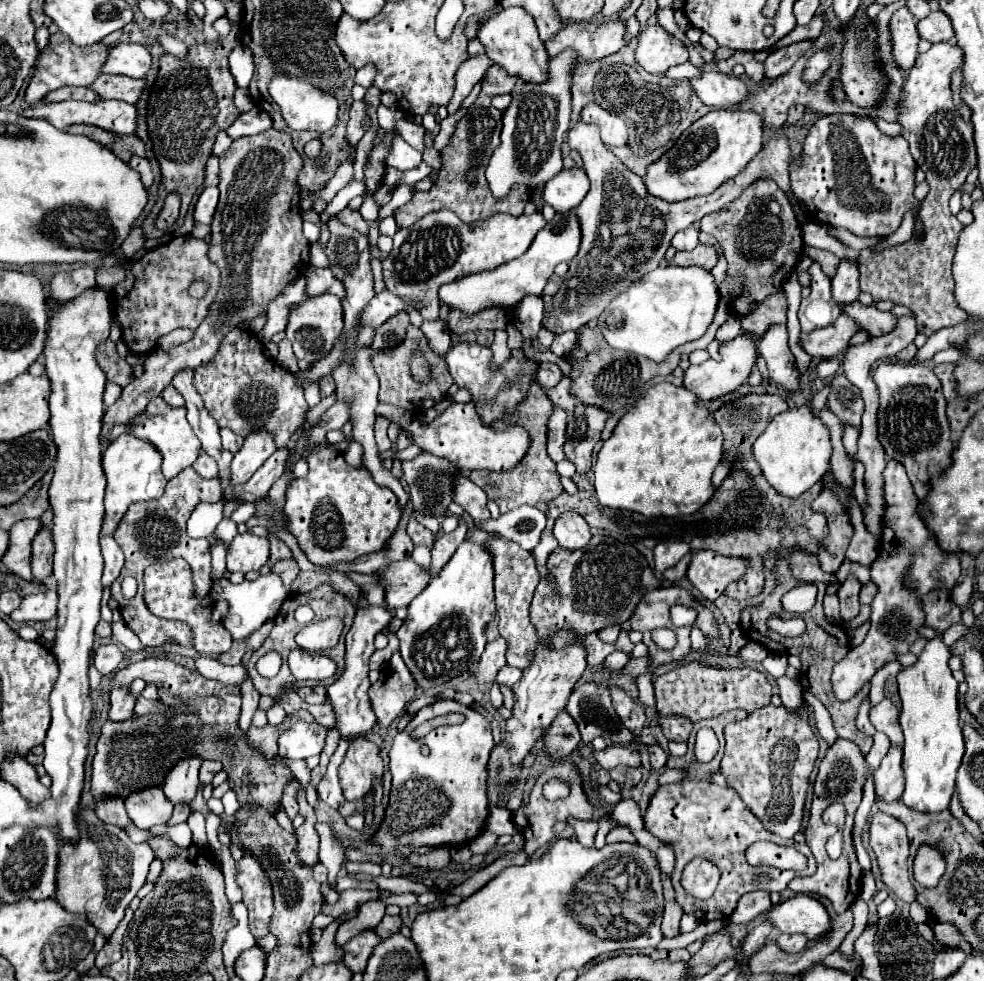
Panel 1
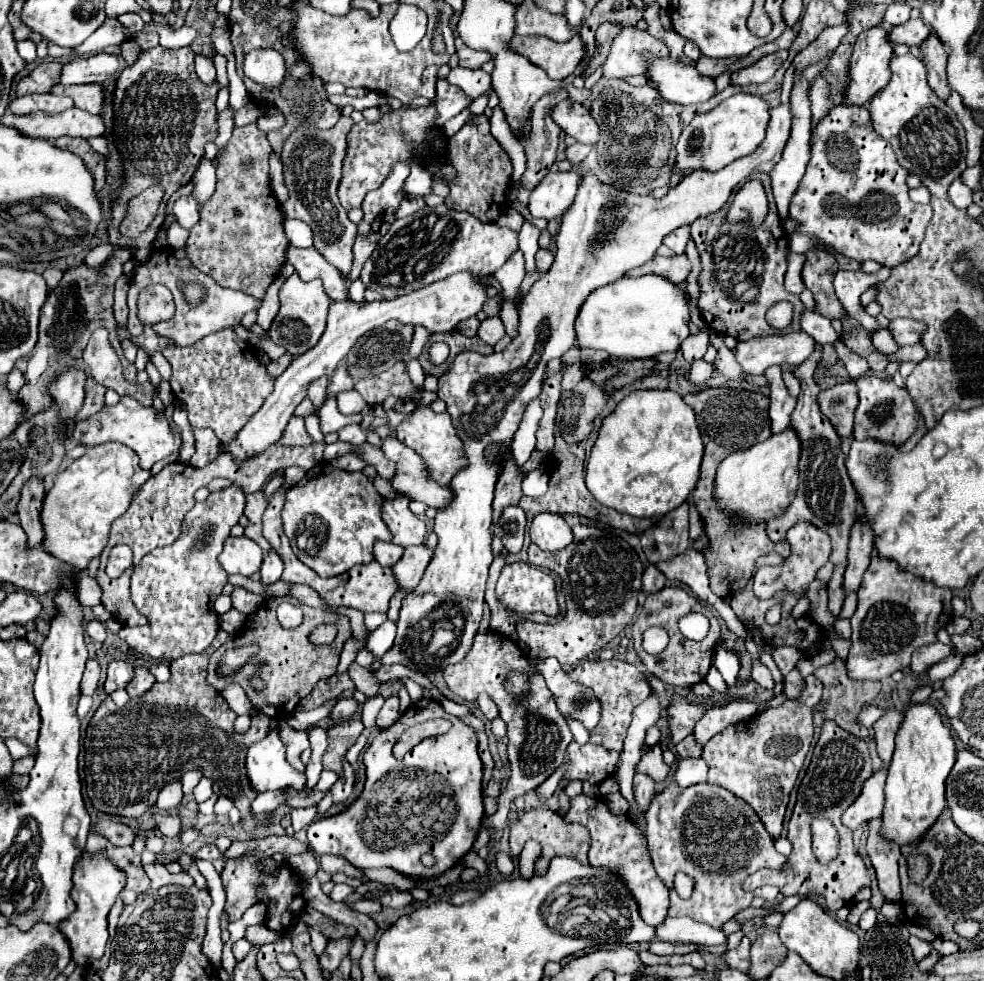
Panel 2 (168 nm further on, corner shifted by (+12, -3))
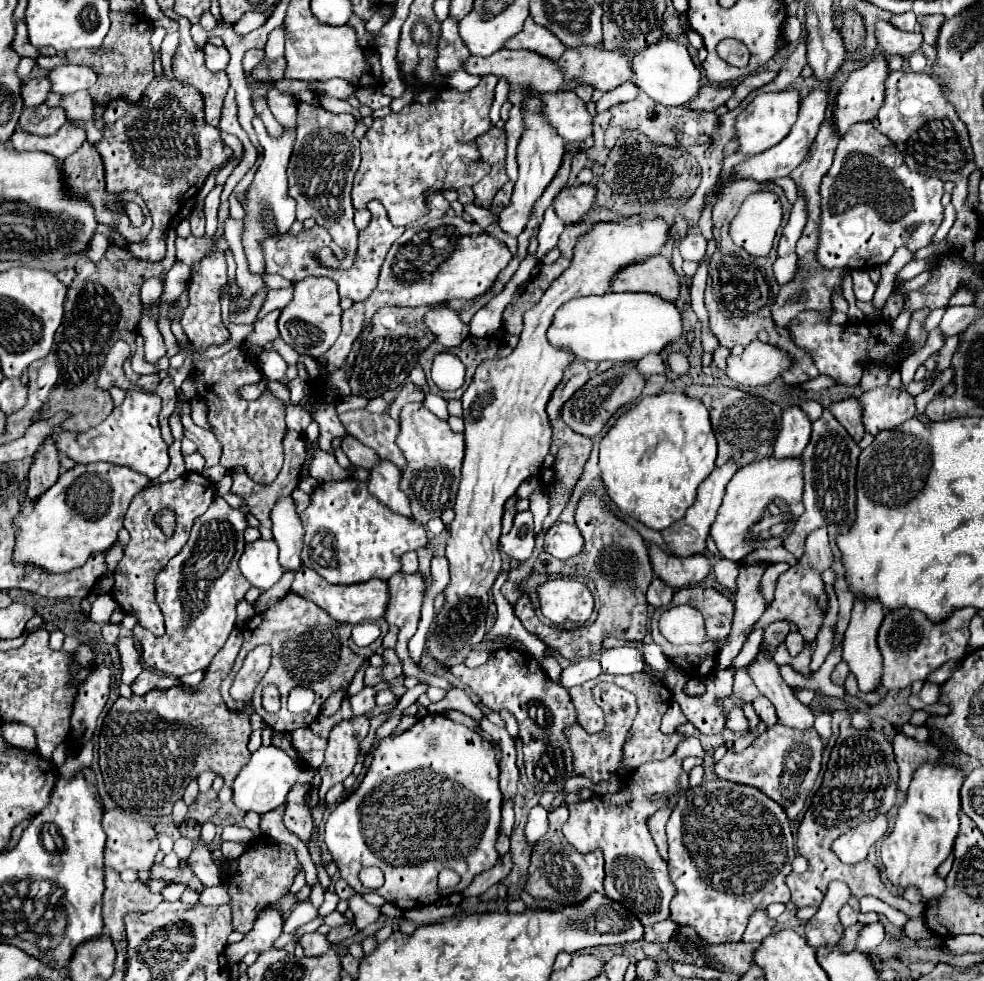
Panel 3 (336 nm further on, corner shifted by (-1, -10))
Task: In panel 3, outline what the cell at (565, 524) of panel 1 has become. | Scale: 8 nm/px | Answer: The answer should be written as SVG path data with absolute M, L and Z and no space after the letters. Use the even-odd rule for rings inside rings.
M556 522L544 534L544 550L558 560L568 560L580 554L582 544L584 544L584 538L580 536L576 524Z

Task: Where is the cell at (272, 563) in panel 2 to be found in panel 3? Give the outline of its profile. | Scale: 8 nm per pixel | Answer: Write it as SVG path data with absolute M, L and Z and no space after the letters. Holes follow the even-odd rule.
M282 498L272 510L272 532L274 542L280 548L280 566L284 570L296 572L300 568L300 552L302 552L302 524L298 514L294 512L292 498Z

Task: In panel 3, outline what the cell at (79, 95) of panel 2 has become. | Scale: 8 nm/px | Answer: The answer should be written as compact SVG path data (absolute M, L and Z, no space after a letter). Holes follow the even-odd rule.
M80 90L76 94L64 96L60 100L60 106L66 110L70 120L84 120L84 122L94 122L94 102L88 90Z

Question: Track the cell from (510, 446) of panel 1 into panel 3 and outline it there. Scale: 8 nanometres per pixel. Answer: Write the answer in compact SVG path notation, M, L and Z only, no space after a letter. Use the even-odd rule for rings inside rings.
M424 404L404 406L400 414L400 428L398 446L408 460L408 468L402 472L400 488L410 498L412 518L426 524L430 518L438 518L440 510L454 506L464 458L464 434L454 432L446 420L440 420Z

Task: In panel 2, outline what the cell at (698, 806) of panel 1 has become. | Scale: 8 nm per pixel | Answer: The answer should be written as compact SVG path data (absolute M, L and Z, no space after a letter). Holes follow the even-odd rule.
M707 781L689 787L679 787L677 783L667 785L655 795L647 811L645 835L655 871L669 887L671 917L687 915L695 921L721 929L723 923L747 909L753 897L773 901L779 893L777 889L745 891L741 887L751 873L765 867L779 869L785 865L787 857L777 853L773 837L767 833L753 807L719 785ZM679 871L691 875L695 881L693 895L689 899L681 899L673 891L673 877Z

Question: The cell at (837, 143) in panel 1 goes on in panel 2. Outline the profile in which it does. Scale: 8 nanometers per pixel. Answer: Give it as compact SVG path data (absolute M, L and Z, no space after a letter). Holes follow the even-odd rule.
M833 107L815 127L811 161L791 201L791 217L799 223L789 251L825 251L857 261L875 259L887 267L905 263L919 251L933 209L909 199L909 171L903 169L891 145L881 139L865 107Z

